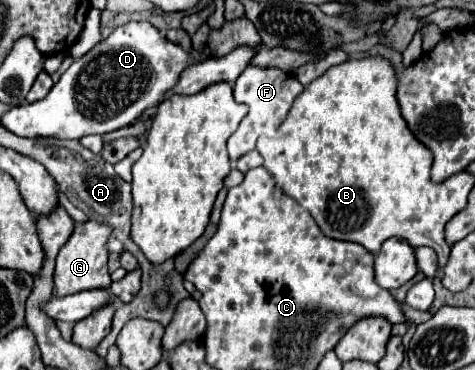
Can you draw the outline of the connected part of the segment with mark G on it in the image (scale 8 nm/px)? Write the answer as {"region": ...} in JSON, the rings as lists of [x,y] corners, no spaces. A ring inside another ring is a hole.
{"region":[[[89,219],[85,223],[75,223],[75,229],[67,243],[59,249],[57,255],[57,267],[55,267],[55,291],[53,295],[65,297],[69,293],[79,293],[79,291],[91,291],[97,287],[109,289],[111,277],[107,271],[107,239],[111,237],[111,227],[105,223],[99,223],[95,219]]]}

